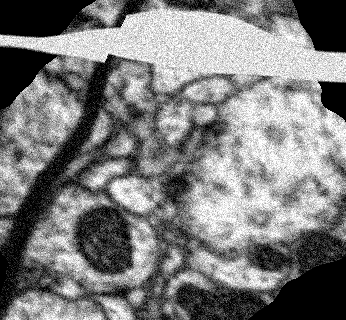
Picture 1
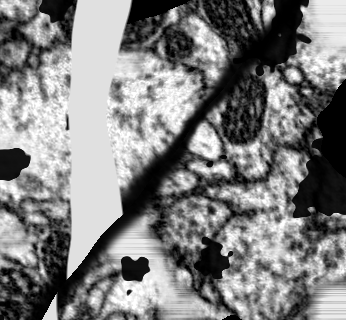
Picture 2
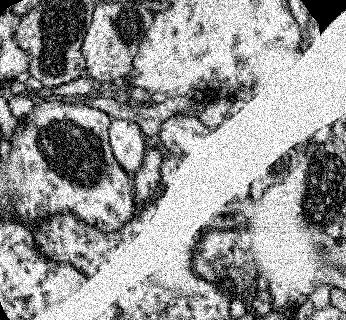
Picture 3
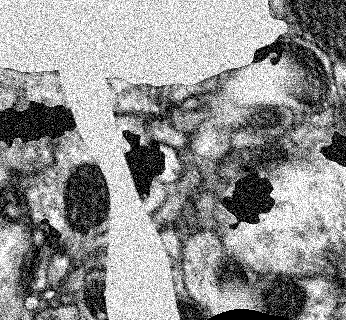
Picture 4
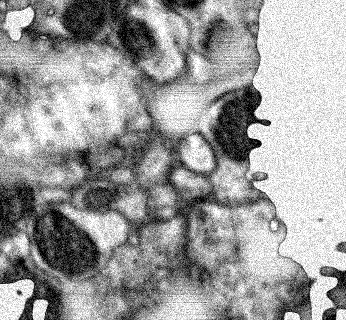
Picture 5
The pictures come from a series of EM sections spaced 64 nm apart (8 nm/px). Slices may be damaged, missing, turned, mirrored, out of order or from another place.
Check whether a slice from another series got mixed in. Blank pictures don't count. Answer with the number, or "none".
none

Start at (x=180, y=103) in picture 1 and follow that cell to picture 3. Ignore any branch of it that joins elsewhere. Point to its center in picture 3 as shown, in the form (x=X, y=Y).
(x=184, y=134)

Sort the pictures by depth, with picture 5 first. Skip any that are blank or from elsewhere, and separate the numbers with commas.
5, 4, 3, 2, 1

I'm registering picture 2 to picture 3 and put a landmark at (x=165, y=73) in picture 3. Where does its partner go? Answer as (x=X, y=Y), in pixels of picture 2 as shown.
(x=161, y=114)

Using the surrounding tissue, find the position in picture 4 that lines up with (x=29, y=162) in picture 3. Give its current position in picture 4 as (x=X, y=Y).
(x=52, y=209)

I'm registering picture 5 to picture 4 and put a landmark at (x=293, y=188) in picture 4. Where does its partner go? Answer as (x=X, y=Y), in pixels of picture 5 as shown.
(x=76, y=125)

